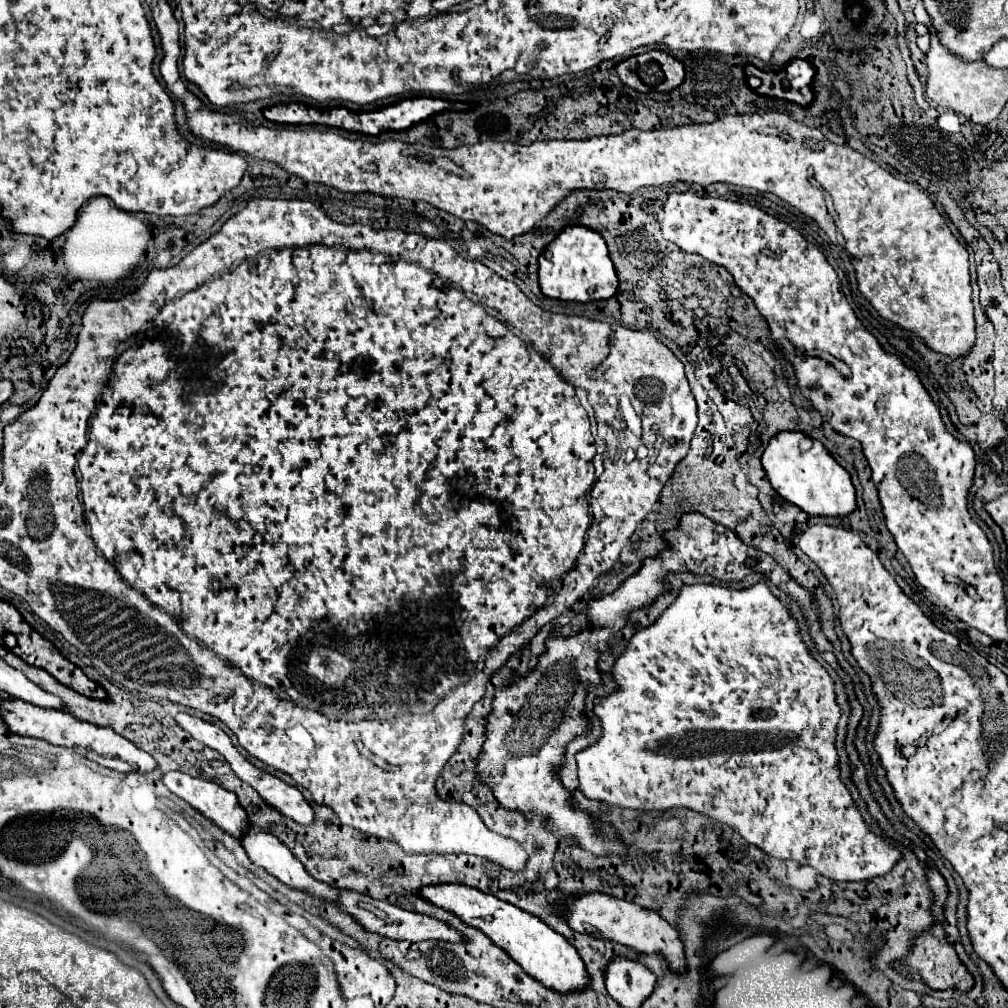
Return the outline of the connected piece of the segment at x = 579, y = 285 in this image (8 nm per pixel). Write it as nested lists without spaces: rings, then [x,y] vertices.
[[[568,225],[556,235],[556,239],[544,249],[538,259],[538,277],[542,293],[546,297],[562,301],[586,303],[596,299],[608,299],[616,293],[618,287],[618,277],[608,257],[606,241],[600,233],[584,225]]]

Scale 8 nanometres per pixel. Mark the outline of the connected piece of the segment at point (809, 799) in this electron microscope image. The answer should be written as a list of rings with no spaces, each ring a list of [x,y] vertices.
[[[756,583],[754,587],[734,591],[720,585],[688,585],[680,591],[678,599],[656,619],[654,625],[636,631],[630,639],[626,651],[618,657],[614,665],[614,679],[620,687],[618,693],[596,701],[596,715],[604,725],[604,735],[596,745],[580,751],[576,755],[578,761],[578,779],[580,789],[590,799],[604,801],[612,807],[628,807],[628,809],[646,809],[646,811],[662,811],[672,807],[686,807],[698,811],[714,821],[726,823],[734,827],[748,843],[760,847],[764,853],[784,859],[796,861],[800,865],[814,867],[820,875],[832,881],[864,881],[874,879],[878,875],[886,875],[892,865],[900,859],[900,851],[890,847],[882,837],[876,837],[868,831],[862,815],[858,813],[848,789],[840,781],[838,773],[838,757],[834,749],[836,723],[840,719],[840,709],[834,701],[834,681],[814,661],[798,635],[798,625],[788,613],[788,609],[770,593],[766,583]]]

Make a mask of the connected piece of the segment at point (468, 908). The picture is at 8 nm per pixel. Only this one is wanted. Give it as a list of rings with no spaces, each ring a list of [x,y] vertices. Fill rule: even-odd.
[[[426,885],[418,891],[418,897],[434,907],[454,913],[462,923],[480,929],[492,943],[496,943],[496,947],[504,949],[528,975],[532,975],[532,979],[544,983],[544,987],[558,993],[576,993],[588,987],[588,971],[578,951],[560,933],[550,929],[540,917],[468,885]],[[484,919],[492,921],[486,923]]]

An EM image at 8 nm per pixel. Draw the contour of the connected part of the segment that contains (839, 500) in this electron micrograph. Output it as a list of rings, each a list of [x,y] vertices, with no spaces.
[[[798,431],[778,433],[766,447],[762,455],[762,467],[780,497],[800,507],[804,513],[814,517],[846,517],[856,511],[856,491],[850,473],[842,469],[828,449],[814,441],[810,451],[800,451],[800,441],[804,439]]]

